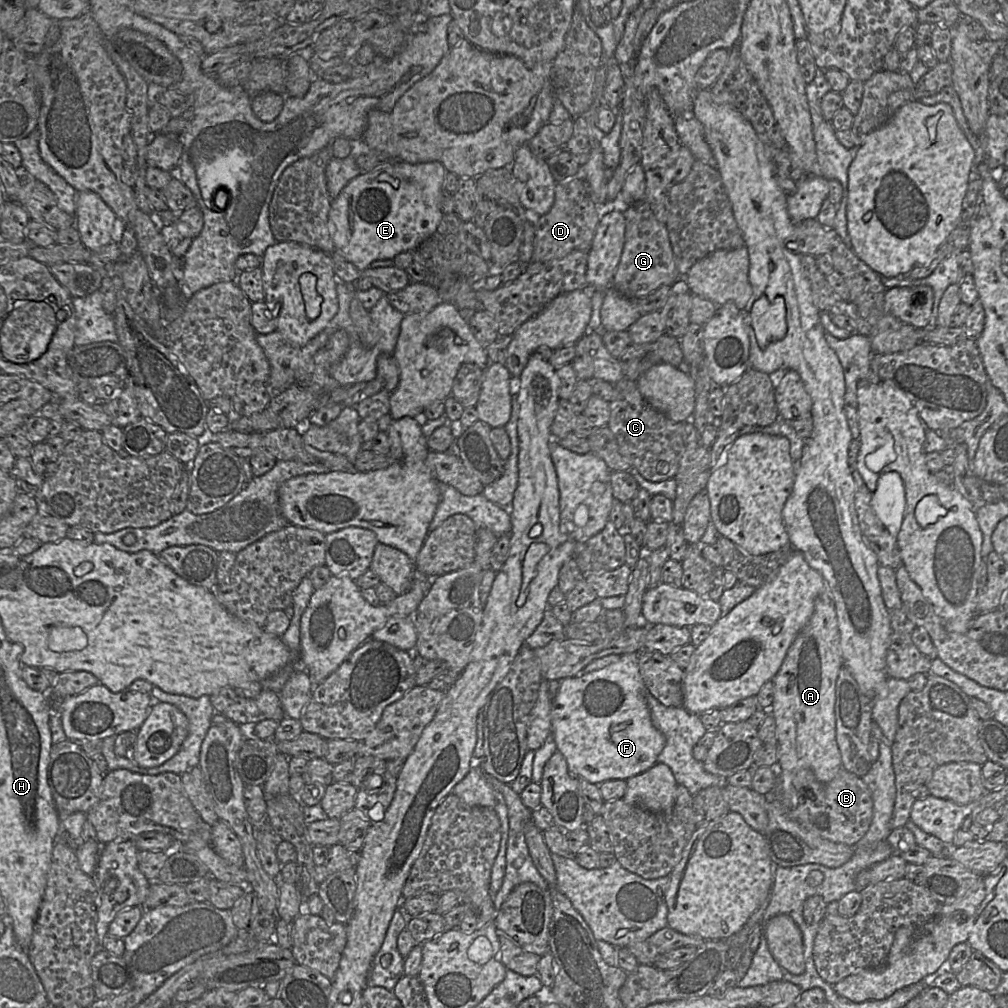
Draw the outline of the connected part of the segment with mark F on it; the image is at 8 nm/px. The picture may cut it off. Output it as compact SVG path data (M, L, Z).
M639 653L623 654L618 662L602 669L558 681L559 690L551 708L551 733L557 751L565 757L568 770L573 776L600 785L611 779L627 780L657 763L666 745L666 738L651 720L646 699L647 689L640 673Z

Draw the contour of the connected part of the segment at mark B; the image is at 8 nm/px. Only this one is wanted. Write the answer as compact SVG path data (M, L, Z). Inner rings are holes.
M843 767L828 783L819 782L814 772L810 769L792 771L780 769L775 786L765 795L768 795L768 801L778 802L787 817L809 832L849 846L855 845L866 834L873 818L873 799L869 787L861 777Z

